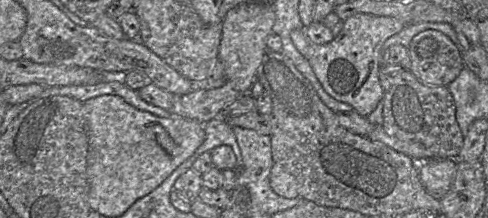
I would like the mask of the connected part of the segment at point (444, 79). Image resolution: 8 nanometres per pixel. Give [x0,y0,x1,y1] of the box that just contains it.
[408,30,465,86]

